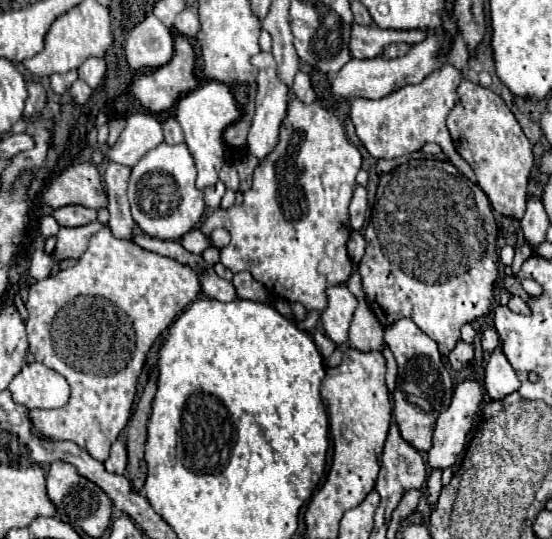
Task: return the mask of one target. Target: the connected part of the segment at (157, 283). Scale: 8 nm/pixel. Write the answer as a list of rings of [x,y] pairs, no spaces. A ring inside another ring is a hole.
[[[106,225],[94,237],[90,237],[86,253],[74,267],[34,283],[26,301],[28,349],[36,361],[58,371],[70,385],[70,401],[64,407],[30,409],[30,419],[36,431],[54,441],[74,441],[96,461],[106,461],[110,445],[118,439],[120,431],[128,423],[136,395],[136,383],[142,373],[148,349],[156,337],[168,329],[174,317],[198,297],[200,289],[200,279],[194,269],[170,257],[146,251],[132,239],[116,239]]]

